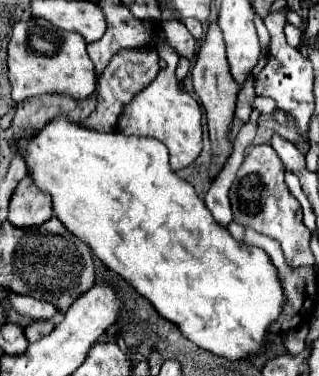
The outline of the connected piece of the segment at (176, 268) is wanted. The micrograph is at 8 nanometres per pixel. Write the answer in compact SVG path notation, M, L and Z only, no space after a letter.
M54 119L54 123L46 123L46 127L42 127L42 131L38 131L38 135L34 135L34 139L18 139L18 151L20 155L26 159L28 165L28 177L32 179L32 183L40 189L46 191L52 197L52 211L54 215L84 243L90 245L90 249L94 251L94 255L114 273L122 275L134 289L138 289L140 295L144 295L154 307L156 311L176 323L180 327L180 331L194 341L198 347L212 351L216 355L224 355L226 359L242 359L242 357L250 357L254 353L258 353L264 343L266 343L266 335L268 335L268 325L272 321L278 319L278 313L282 311L282 303L284 303L284 295L282 295L282 287L278 281L278 273L274 269L274 265L270 263L268 255L258 249L258 247L246 247L242 243L238 243L226 227L218 225L214 221L214 217L210 215L210 211L206 209L204 201L196 195L194 187L180 179L168 165L168 149L166 145L162 145L158 139L150 139L150 137L134 137L134 135L122 135L120 131L112 131L112 133L102 133L102 131L94 131L90 127L82 127L80 123L76 125L70 119Z

